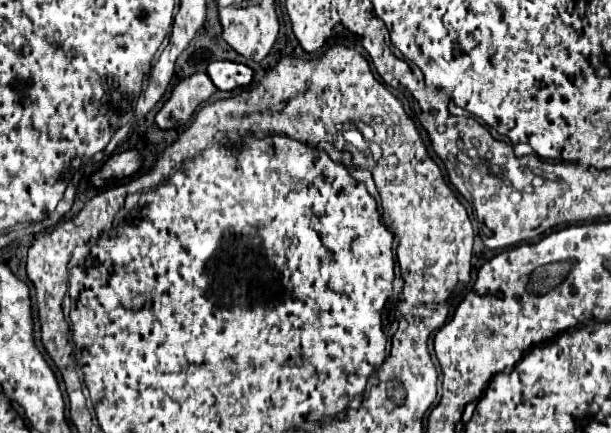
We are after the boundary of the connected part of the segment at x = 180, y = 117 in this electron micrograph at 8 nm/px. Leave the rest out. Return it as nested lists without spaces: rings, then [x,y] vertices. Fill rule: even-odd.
[[[196,72],[174,84],[170,98],[156,114],[156,124],[164,130],[182,126],[194,114],[194,110],[216,92],[216,86],[204,72]]]

